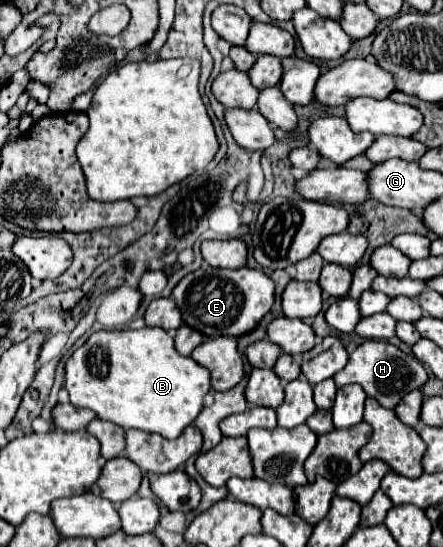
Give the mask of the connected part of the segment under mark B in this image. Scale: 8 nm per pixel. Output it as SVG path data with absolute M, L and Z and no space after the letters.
M143 327L137 331L95 331L65 363L65 389L71 405L87 407L97 413L99 419L111 421L123 429L141 429L147 433L159 433L167 439L175 439L181 431L195 421L203 407L203 395L211 391L209 371L195 363L191 357L183 357L173 347L173 337L161 327Z

